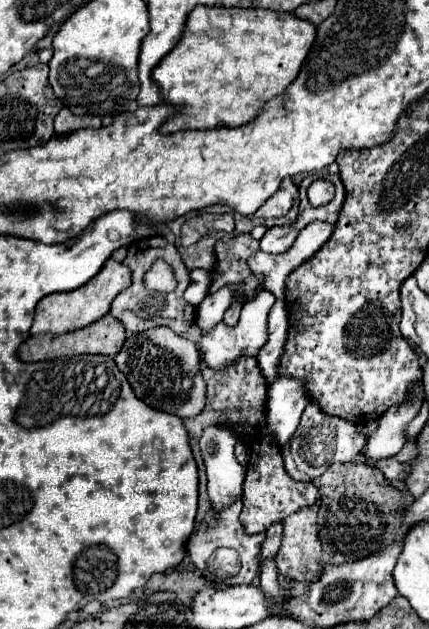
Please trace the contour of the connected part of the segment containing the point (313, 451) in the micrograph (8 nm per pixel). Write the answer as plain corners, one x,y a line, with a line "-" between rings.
312,400
308,402
306,410
302,412
302,420
290,438
286,446
282,446
282,458
284,458
284,468
286,472
298,480
298,482
312,482
314,478
322,476
330,464
334,462
352,462
360,450
364,448
366,440
362,434
358,434
356,426
350,424
348,420
328,416
320,410
320,406

